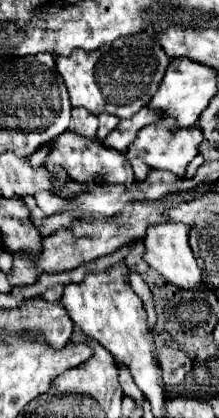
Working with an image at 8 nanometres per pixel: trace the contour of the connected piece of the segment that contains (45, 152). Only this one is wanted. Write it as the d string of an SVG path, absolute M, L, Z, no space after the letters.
M50 141L50 143L44 143L44 145L40 145L40 147L38 147L38 149L36 149L36 151L34 151L30 157L28 157L30 165L32 165L32 167L34 167L34 165L36 165L36 167L38 167L38 165L42 167L42 165L44 165L44 159L50 155L52 147L54 147L54 143L52 143L52 141Z

